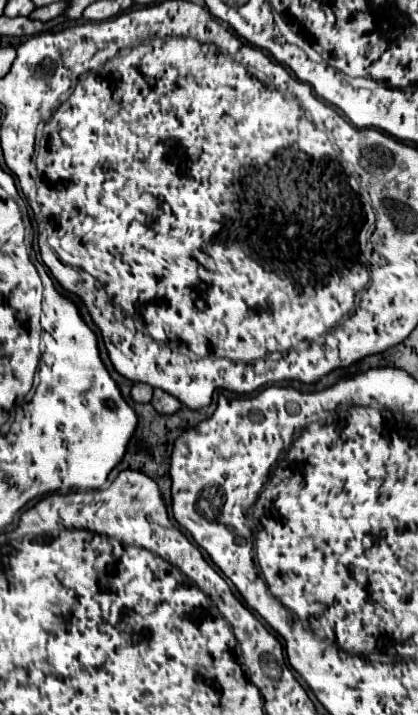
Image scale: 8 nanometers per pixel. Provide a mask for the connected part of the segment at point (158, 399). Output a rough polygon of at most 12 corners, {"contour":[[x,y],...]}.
{"contour":[[154,389],[152,407],[162,415],[176,413],[182,405],[162,389]]}

